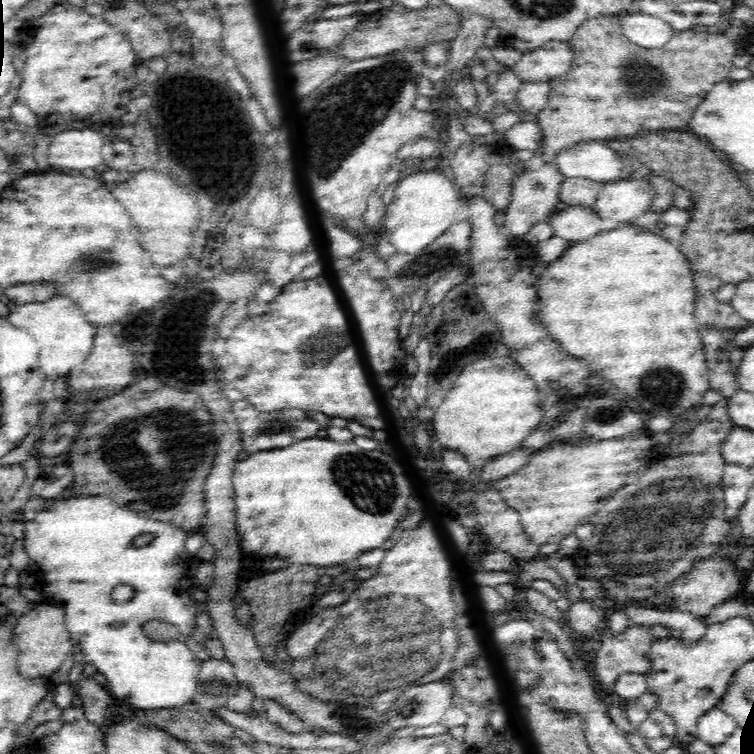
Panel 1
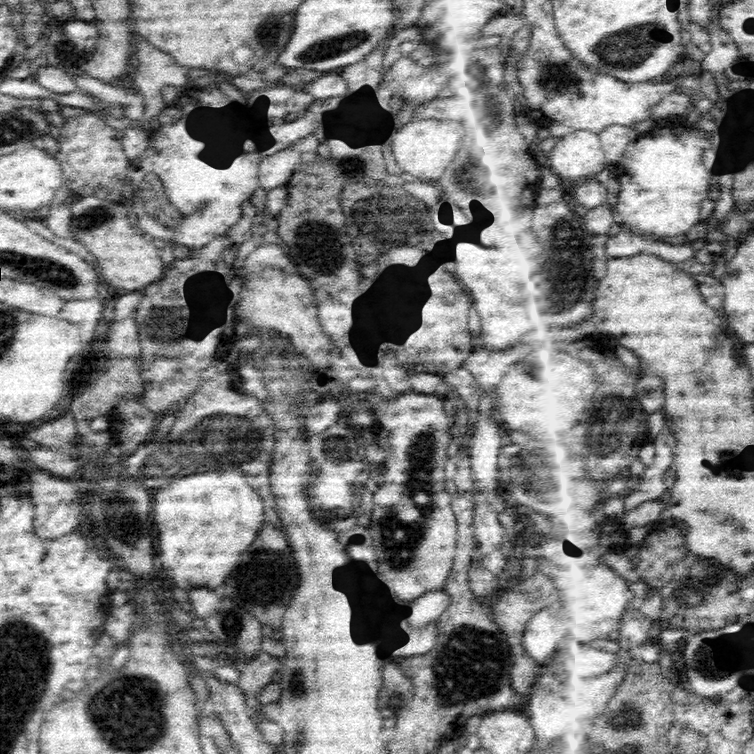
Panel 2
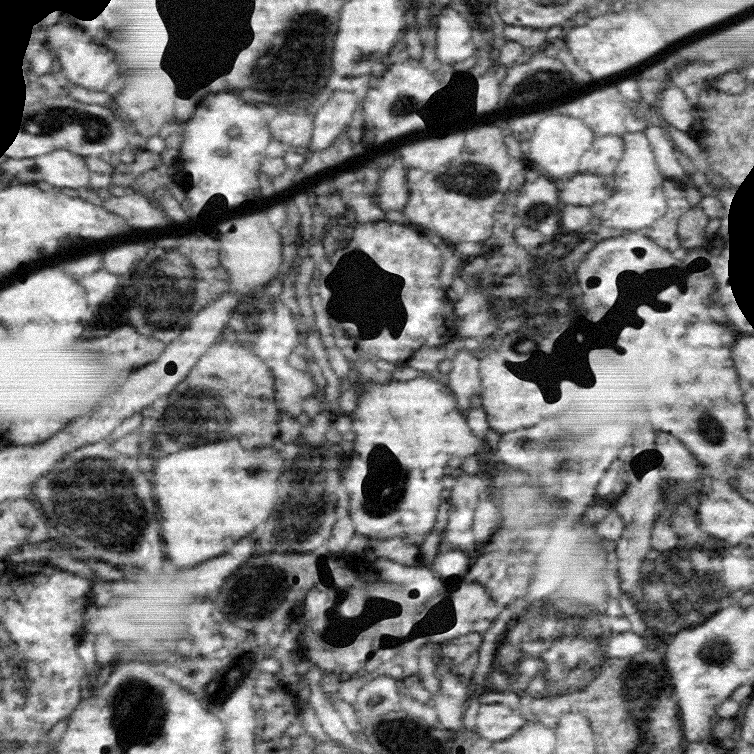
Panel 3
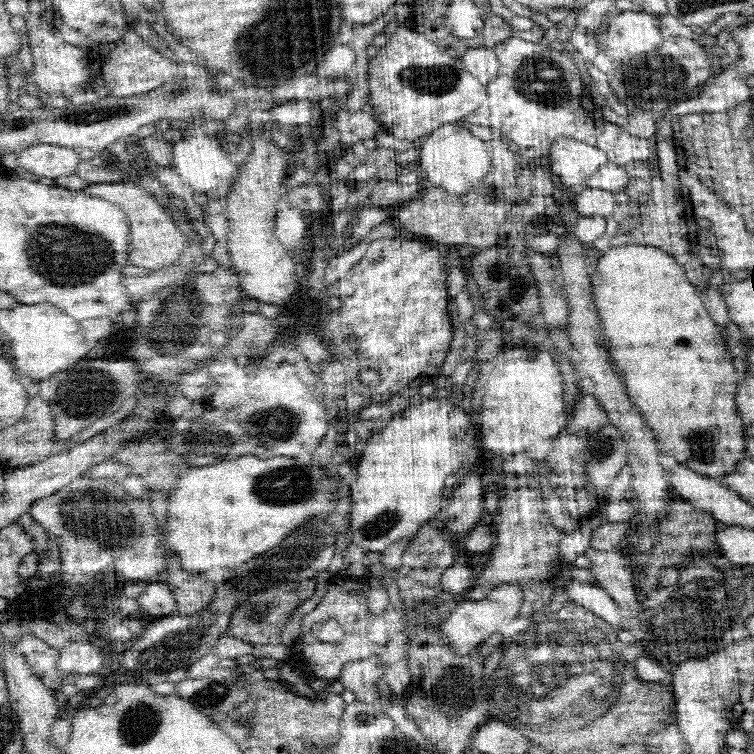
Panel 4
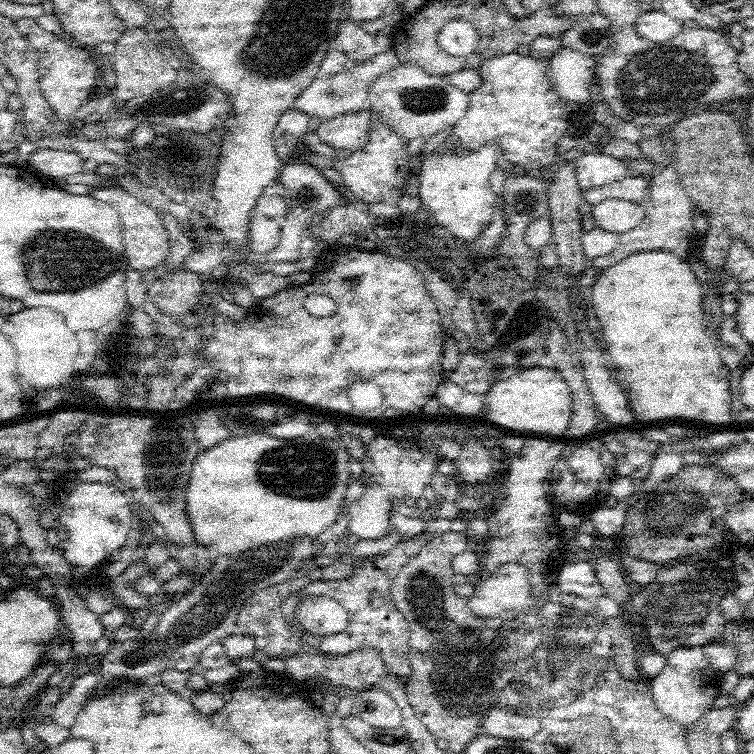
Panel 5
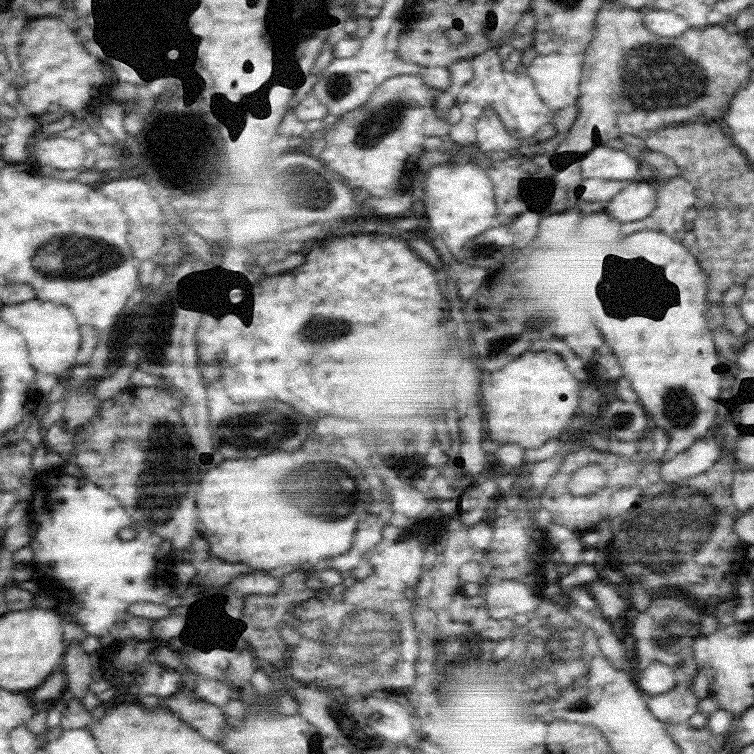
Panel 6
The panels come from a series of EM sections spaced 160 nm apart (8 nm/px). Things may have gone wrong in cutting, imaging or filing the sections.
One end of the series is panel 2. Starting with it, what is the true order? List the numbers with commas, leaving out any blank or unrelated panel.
2, 3, 4, 5, 6, 1

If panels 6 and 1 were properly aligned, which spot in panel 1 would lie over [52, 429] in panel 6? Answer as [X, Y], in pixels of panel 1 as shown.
[53, 438]

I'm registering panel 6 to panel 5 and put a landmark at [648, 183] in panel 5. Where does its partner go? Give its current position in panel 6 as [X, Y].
[648, 174]

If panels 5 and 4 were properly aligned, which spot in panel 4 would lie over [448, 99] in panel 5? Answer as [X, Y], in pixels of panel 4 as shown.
[457, 84]

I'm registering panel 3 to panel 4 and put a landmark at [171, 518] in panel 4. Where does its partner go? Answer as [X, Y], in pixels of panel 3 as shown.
[162, 505]

